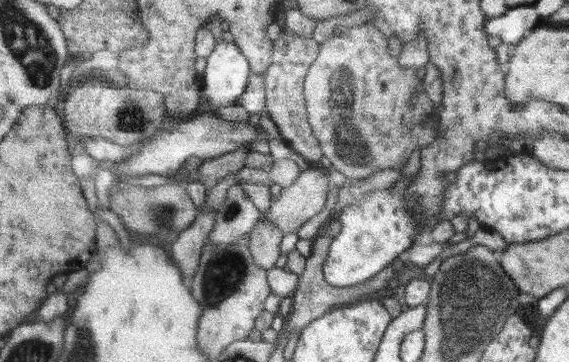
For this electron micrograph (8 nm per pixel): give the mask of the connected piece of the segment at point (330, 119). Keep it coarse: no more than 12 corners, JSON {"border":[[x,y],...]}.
{"border":[[357,22],[302,83],[346,179],[400,169],[438,113],[386,38]]}

